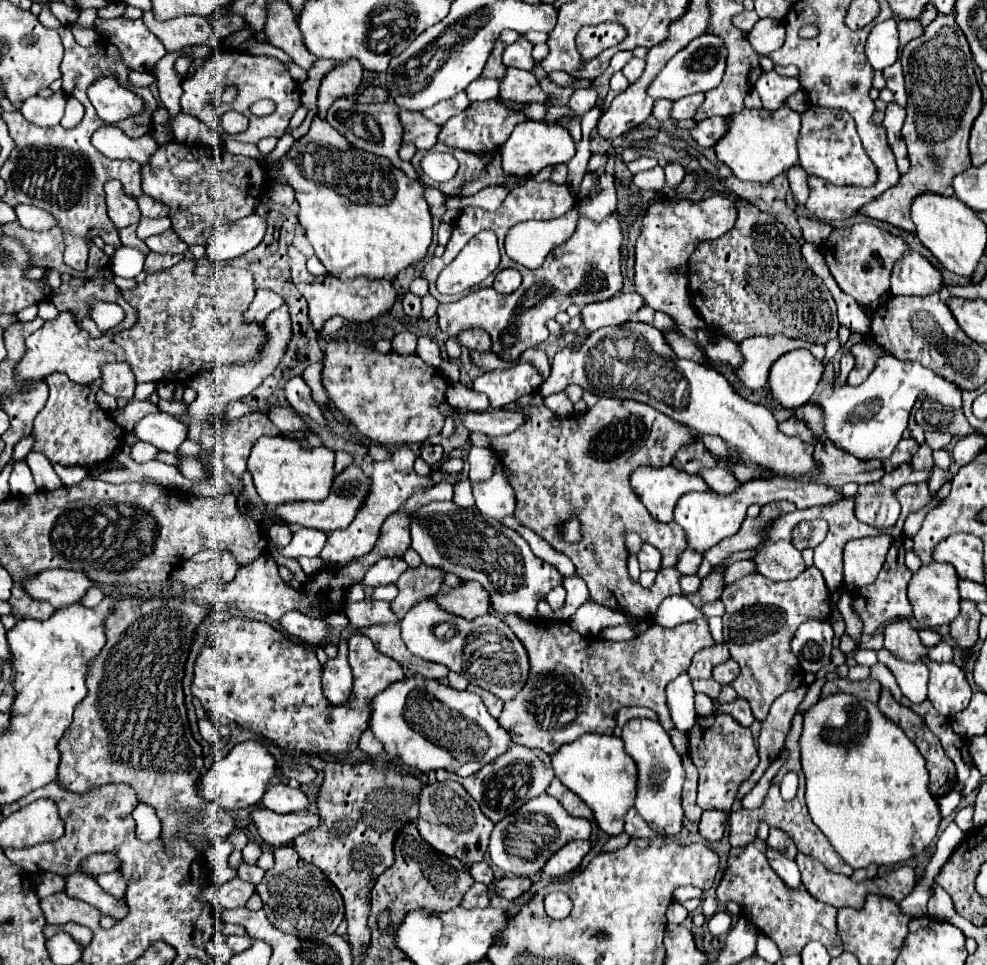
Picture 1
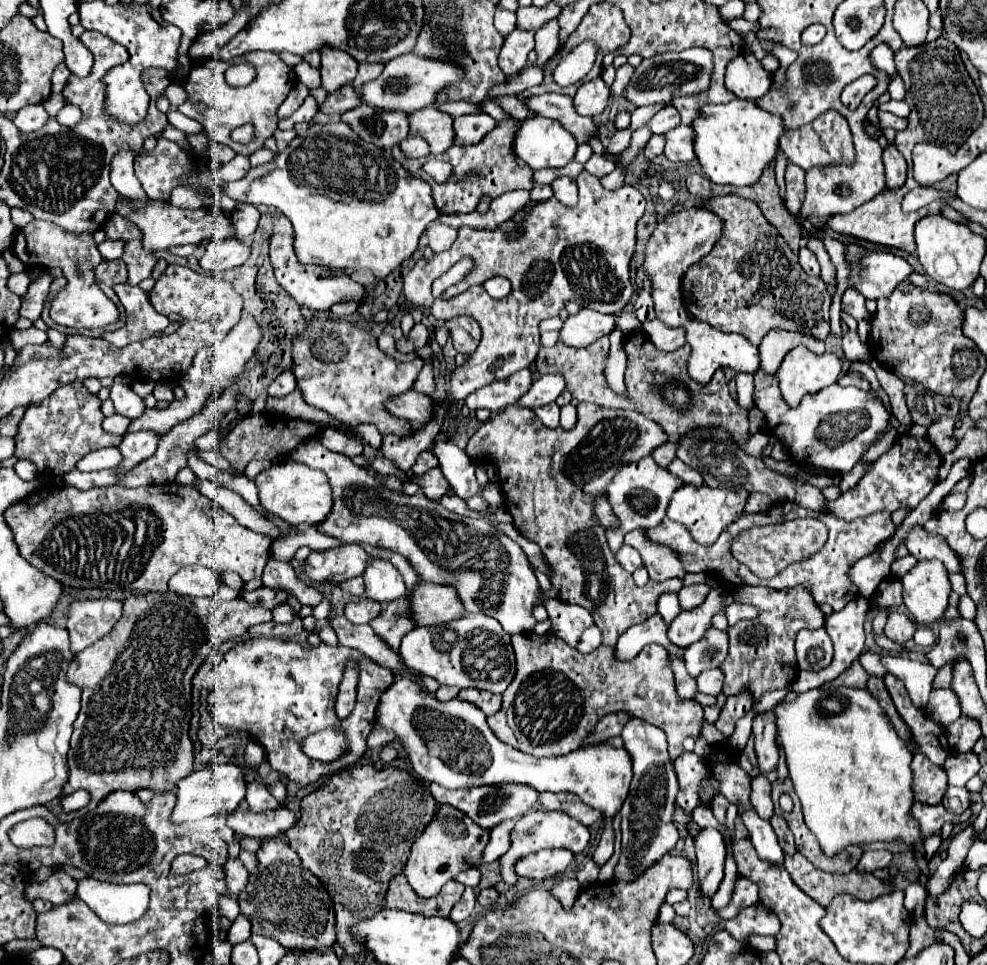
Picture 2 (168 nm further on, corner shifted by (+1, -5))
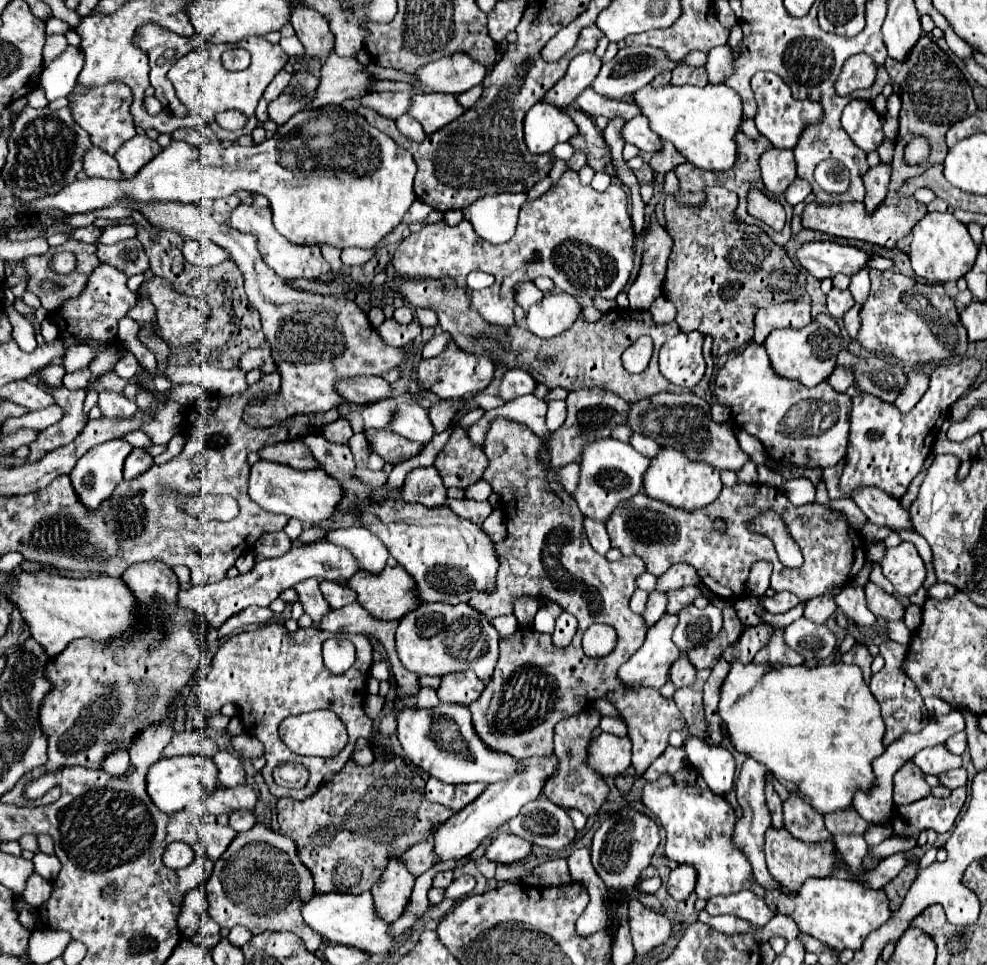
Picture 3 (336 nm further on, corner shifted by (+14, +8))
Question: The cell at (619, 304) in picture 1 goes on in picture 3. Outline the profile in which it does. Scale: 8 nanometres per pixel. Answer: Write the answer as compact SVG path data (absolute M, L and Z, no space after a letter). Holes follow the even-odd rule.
M556 291L530 307L530 311L526 313L526 323L534 335L542 339L552 339L568 331L580 315L582 307L578 299L568 293Z

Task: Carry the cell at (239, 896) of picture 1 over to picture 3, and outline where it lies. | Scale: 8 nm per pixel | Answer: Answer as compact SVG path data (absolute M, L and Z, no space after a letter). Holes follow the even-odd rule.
M214 823L214 825L202 825L200 833L202 833L202 839L204 839L204 843L206 843L208 859L212 859L212 861L220 859L222 853L224 853L224 851L228 849L228 845L232 843L232 839L236 837L236 831L234 831L230 825L222 827L222 825L218 825L218 823Z

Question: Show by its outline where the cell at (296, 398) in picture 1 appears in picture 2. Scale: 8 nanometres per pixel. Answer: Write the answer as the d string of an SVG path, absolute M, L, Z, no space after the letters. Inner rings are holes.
M285 370L281 376L277 376L277 378L269 384L267 392L269 392L269 396L283 398L283 396L291 394L295 388L297 388L297 384L295 384L295 376L293 376L293 372L291 372L291 370Z

